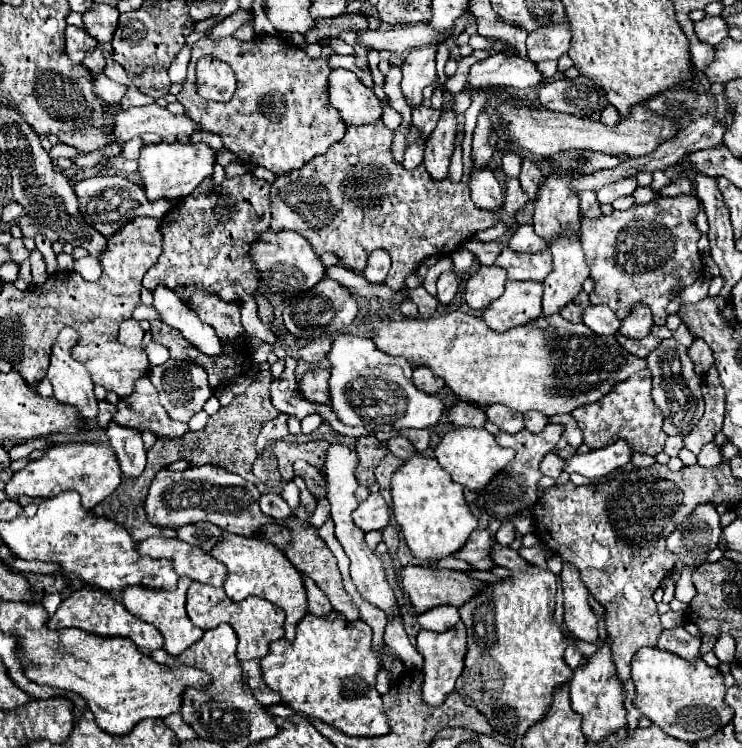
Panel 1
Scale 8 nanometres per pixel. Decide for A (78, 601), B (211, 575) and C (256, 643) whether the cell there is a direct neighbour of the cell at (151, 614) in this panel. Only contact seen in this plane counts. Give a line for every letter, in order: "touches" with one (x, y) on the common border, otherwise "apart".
A: touches (143, 620)
B: touches (188, 576)
C: touches (187, 612)

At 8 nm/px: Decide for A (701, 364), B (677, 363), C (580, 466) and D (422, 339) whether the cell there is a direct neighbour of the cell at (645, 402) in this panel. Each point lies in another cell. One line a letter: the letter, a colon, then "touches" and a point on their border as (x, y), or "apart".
A: apart
B: touches (655, 402)
C: touches (615, 441)
D: touches (608, 391)

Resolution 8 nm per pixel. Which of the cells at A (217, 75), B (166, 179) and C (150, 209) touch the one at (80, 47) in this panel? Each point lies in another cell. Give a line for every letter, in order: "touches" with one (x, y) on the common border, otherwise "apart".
A: apart
B: apart
C: apart

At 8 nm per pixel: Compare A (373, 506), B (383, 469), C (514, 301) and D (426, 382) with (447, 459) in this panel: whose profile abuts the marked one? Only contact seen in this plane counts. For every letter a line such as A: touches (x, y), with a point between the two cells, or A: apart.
A: apart
B: apart
C: apart
D: apart

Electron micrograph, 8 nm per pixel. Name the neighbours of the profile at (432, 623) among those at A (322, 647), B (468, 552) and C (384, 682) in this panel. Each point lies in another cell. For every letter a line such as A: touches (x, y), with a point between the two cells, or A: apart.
A: apart
B: apart
C: apart

